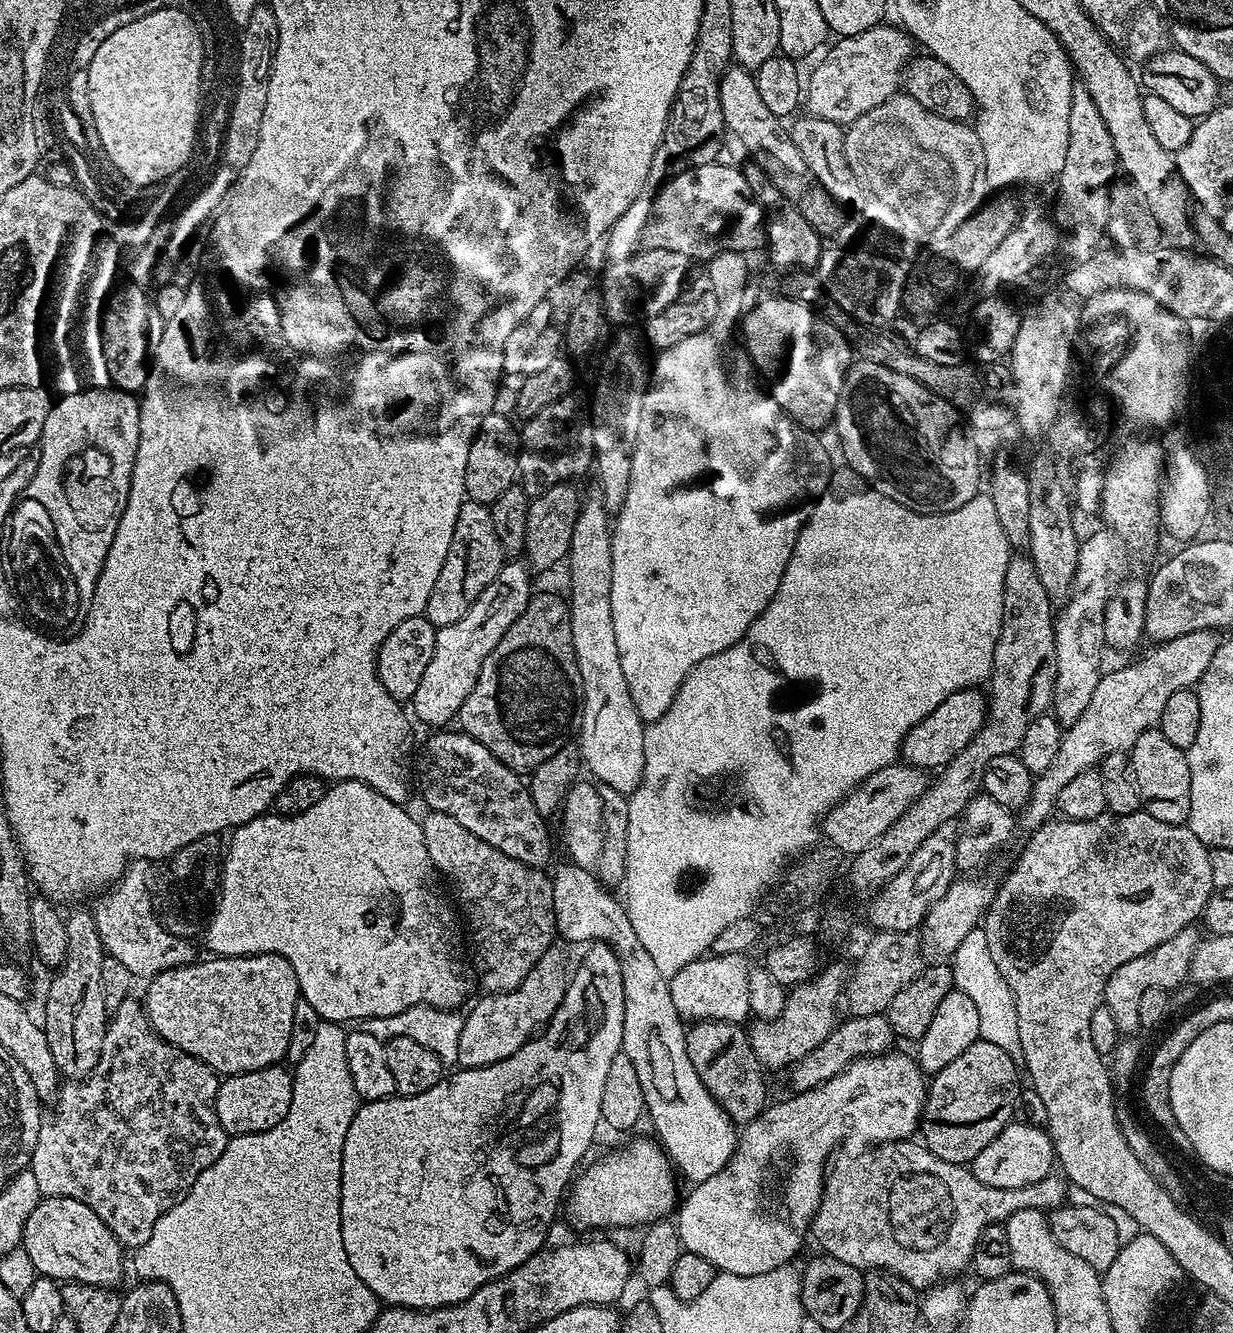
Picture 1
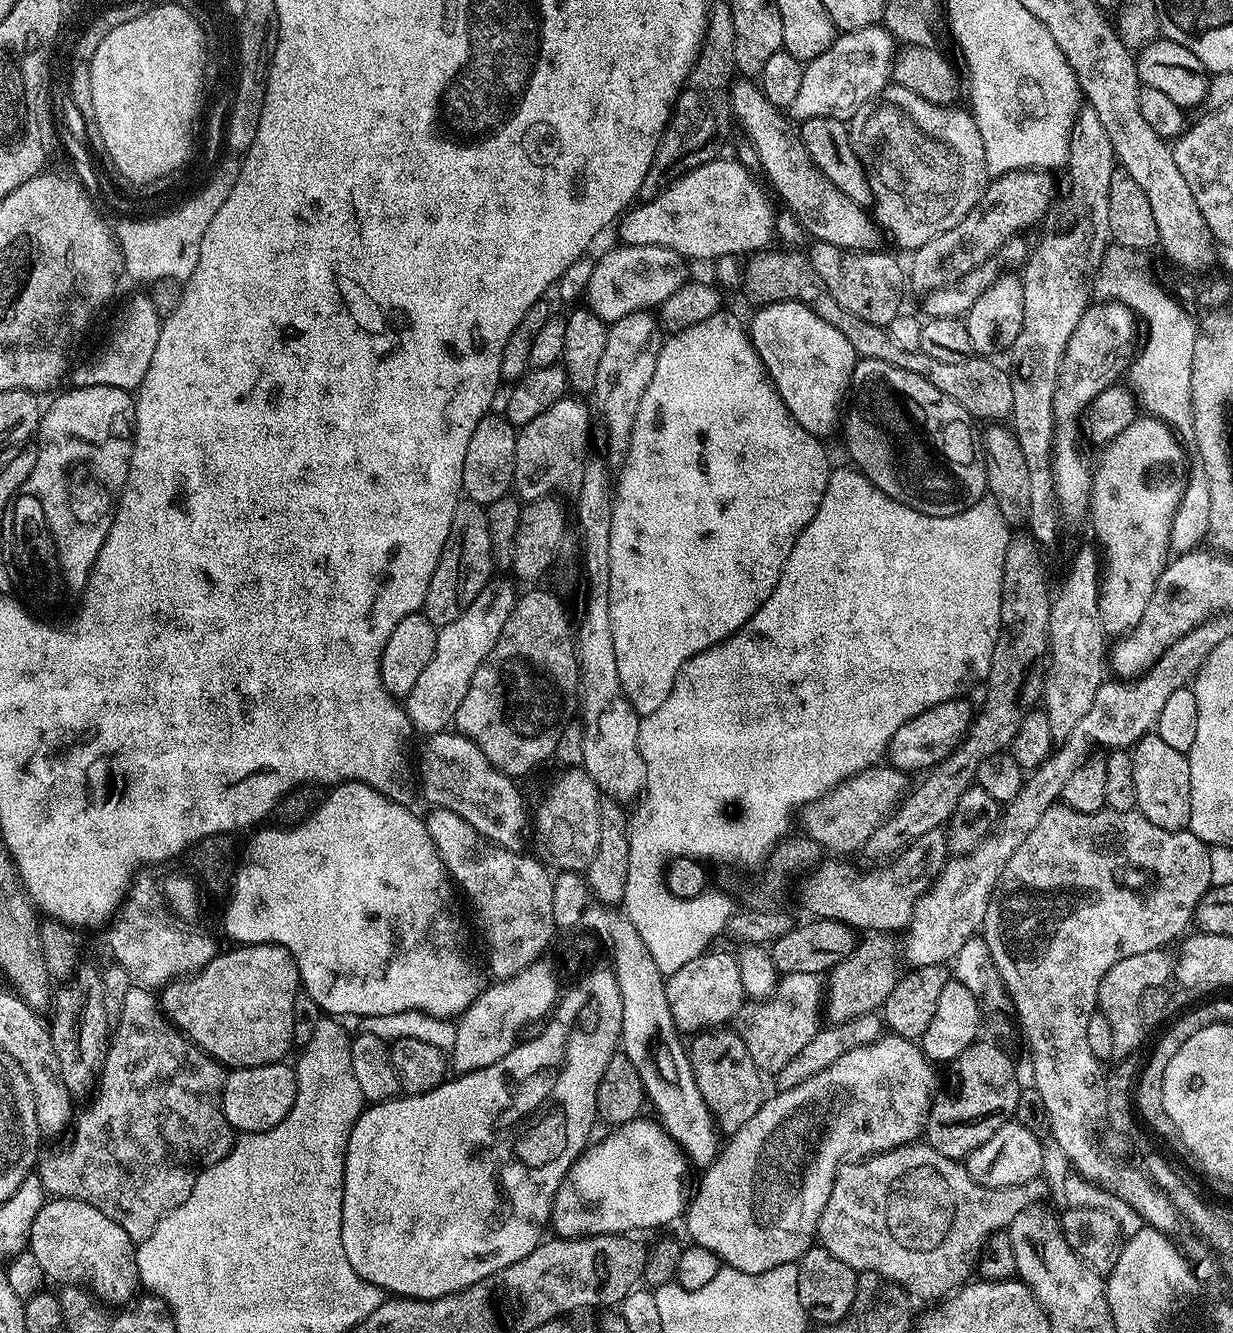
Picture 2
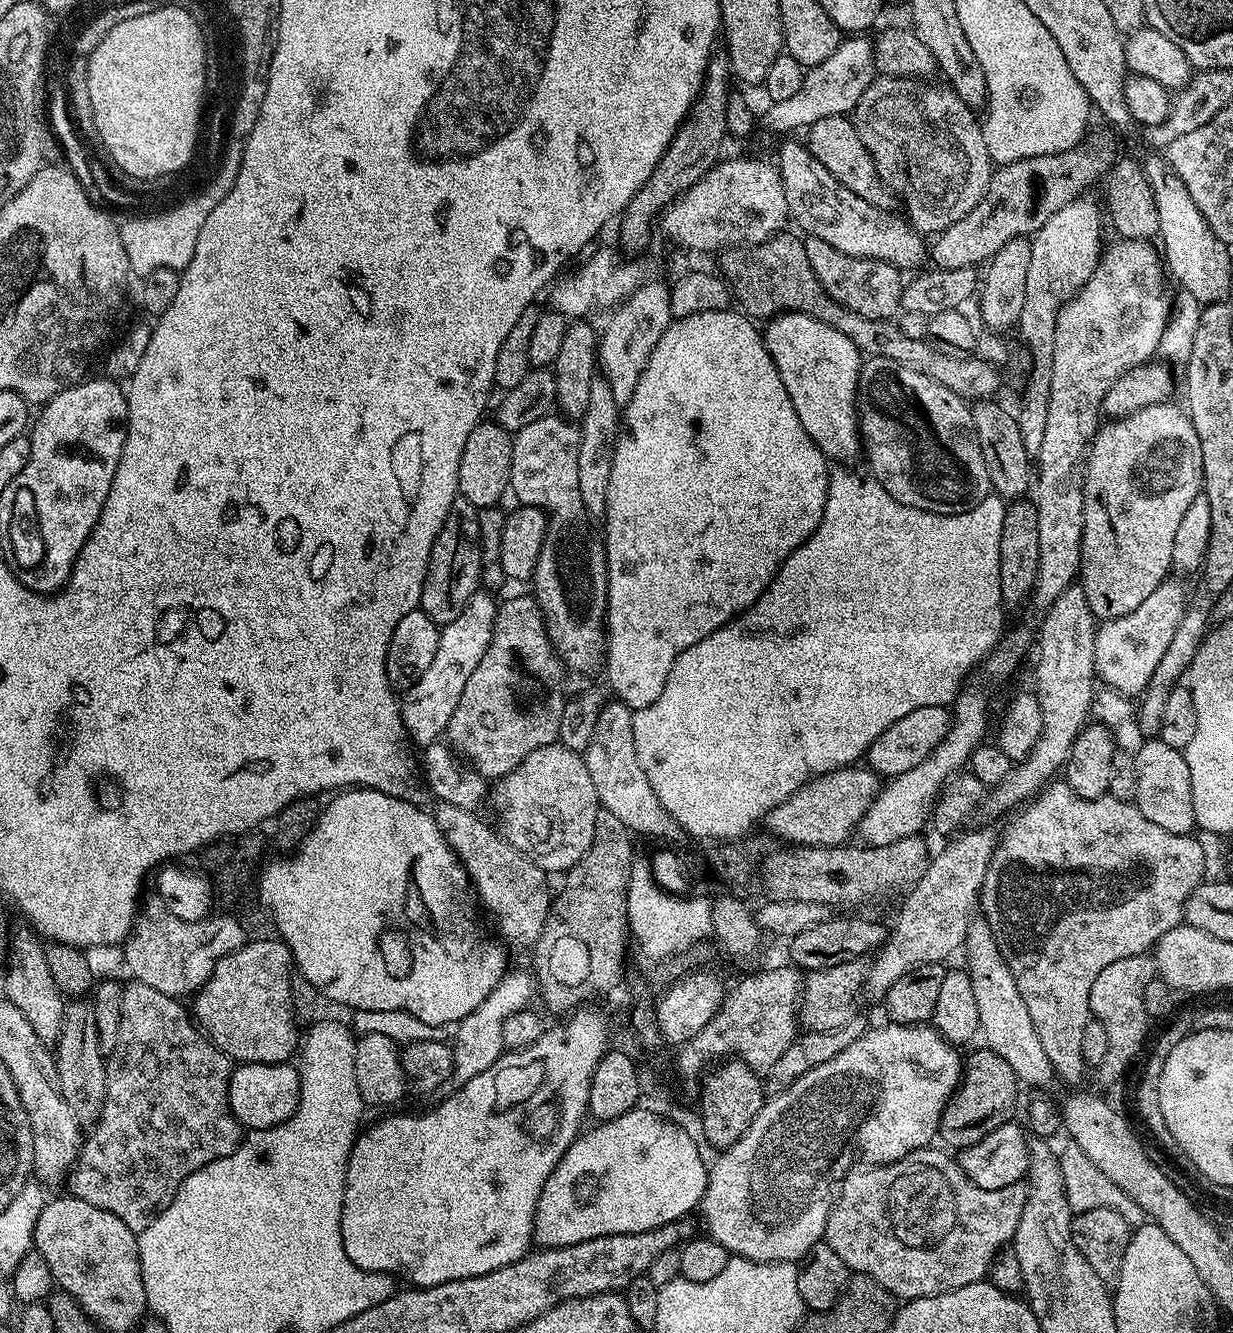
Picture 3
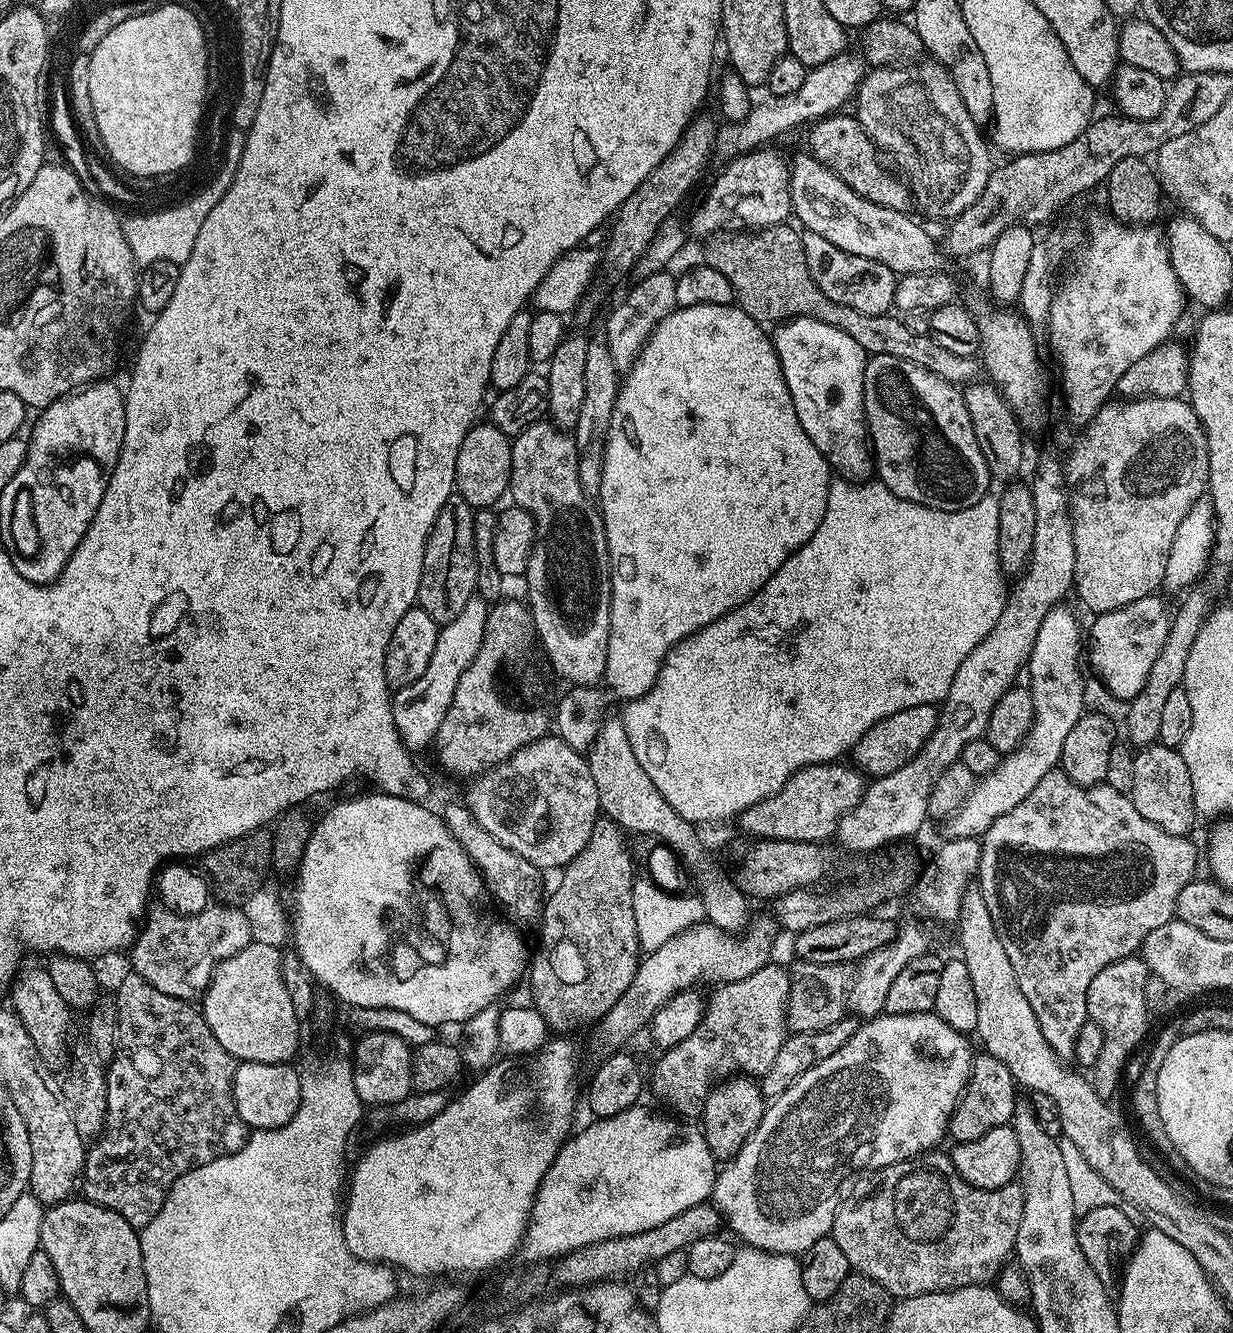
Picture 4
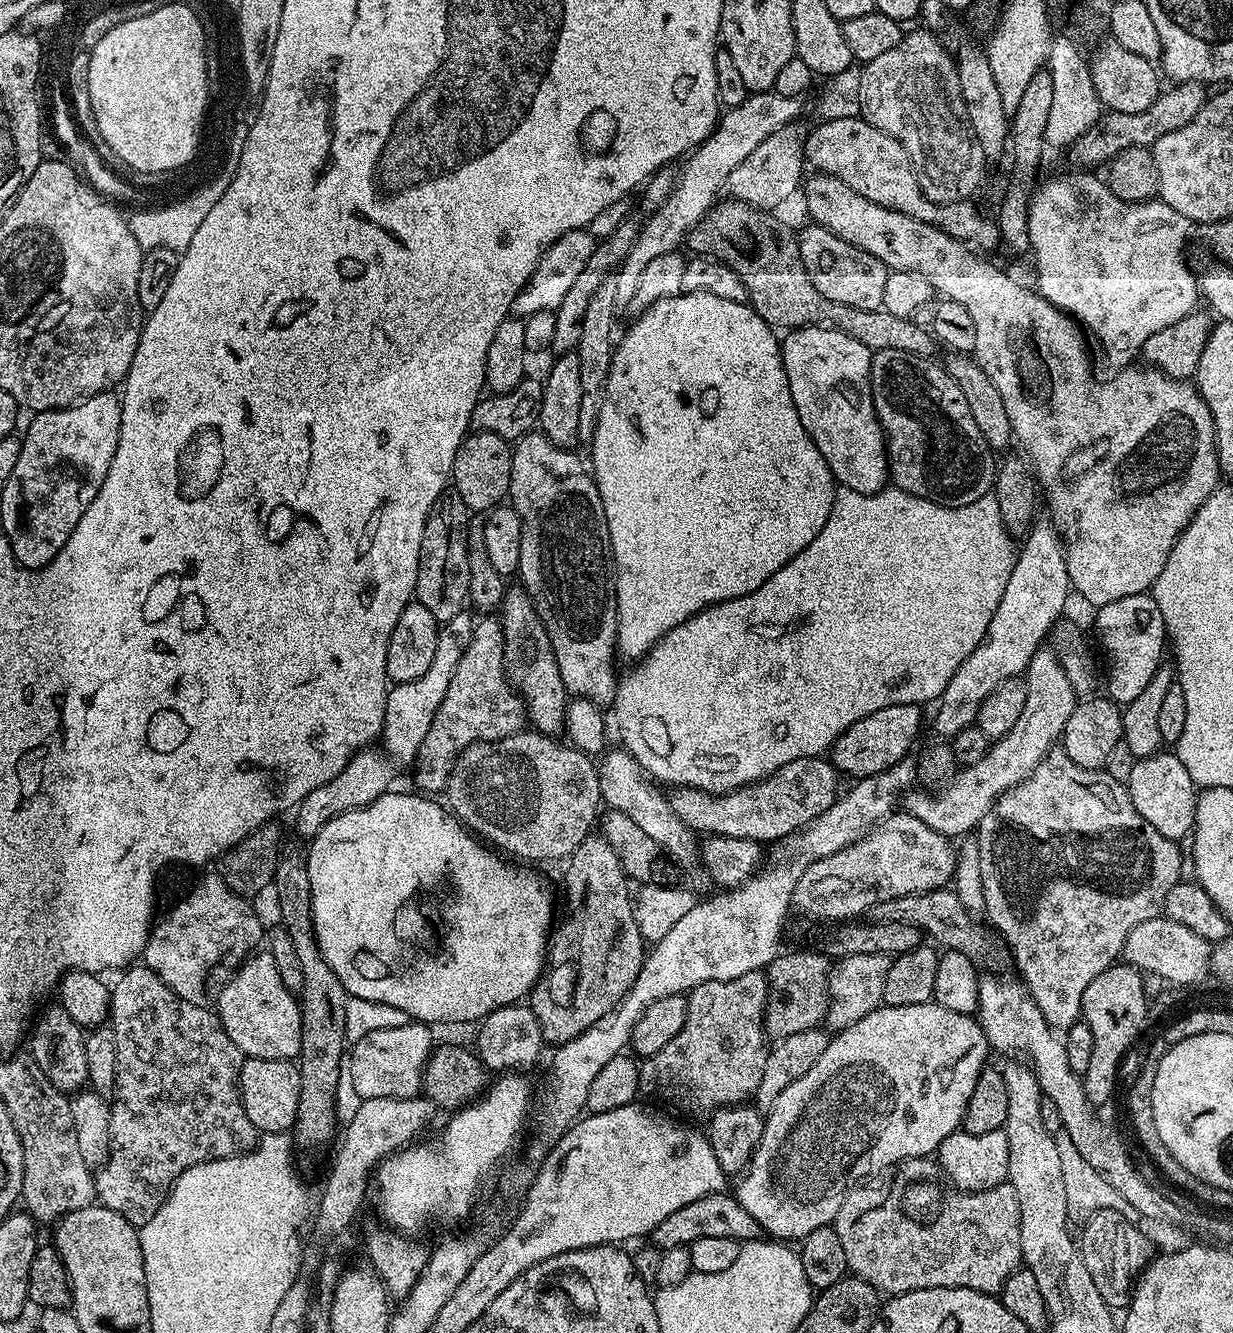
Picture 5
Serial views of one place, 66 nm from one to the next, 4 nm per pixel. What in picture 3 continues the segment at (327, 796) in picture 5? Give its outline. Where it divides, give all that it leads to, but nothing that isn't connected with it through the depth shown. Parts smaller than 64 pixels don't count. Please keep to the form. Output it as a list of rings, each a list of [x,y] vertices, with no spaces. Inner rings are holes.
[[[477,590],[466,602],[466,610],[454,618],[454,622],[440,628],[438,651],[430,661],[426,674],[414,682],[399,697],[400,717],[404,723],[413,745],[425,746],[439,741],[448,731],[448,723],[458,707],[458,698],[462,698],[462,690],[470,674],[474,674],[474,666],[482,662],[482,654],[492,641],[492,627],[498,607],[497,597],[487,590]]]

